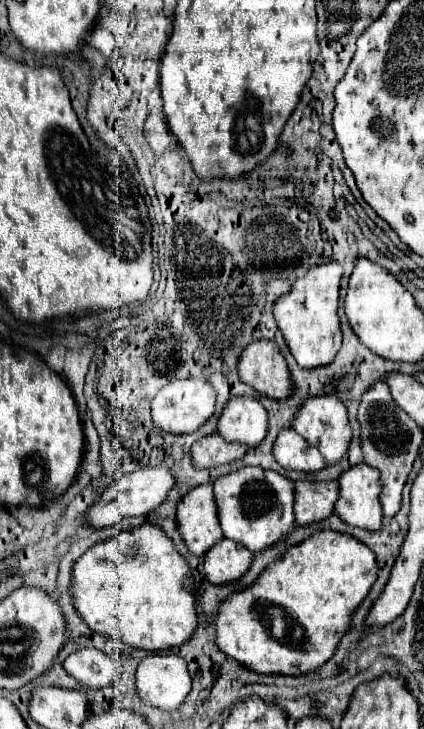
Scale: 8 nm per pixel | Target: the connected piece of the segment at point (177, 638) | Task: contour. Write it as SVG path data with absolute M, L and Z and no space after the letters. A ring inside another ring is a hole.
M142 525L90 547L72 567L72 605L98 635L122 639L146 651L182 645L194 631L194 583L190 567L162 529Z

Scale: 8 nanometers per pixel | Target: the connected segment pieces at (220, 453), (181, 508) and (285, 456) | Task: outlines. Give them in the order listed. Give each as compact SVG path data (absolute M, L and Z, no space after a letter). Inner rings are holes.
M204 435L190 447L192 465L196 469L208 469L218 467L230 461L236 461L244 455L248 447L240 443L226 443L224 439L218 439L218 435Z
M198 485L190 489L176 505L176 529L194 555L202 555L224 535L218 531L212 485Z
M284 427L274 441L274 459L292 471L318 471L326 467L326 461L318 453L318 449L310 447L296 431Z

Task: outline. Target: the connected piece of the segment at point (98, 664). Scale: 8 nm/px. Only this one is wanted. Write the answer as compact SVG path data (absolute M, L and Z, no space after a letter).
M78 649L62 663L64 671L88 689L102 689L120 675L120 665L98 649Z

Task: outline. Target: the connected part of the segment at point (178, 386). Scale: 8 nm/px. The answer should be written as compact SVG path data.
M176 379L164 385L150 405L152 425L164 433L192 433L214 413L216 391L202 379Z

